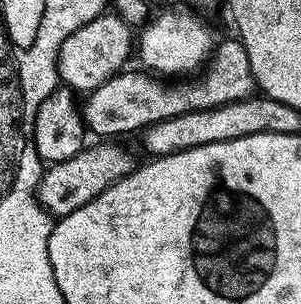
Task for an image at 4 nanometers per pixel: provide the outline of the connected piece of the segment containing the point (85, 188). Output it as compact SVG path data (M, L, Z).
M105 139L100 143L93 143L97 145L84 147L79 150L77 154L71 159L65 159L63 162L55 162L50 164L48 168L42 172L41 181L37 184L37 202L47 210L54 218L60 219L71 215L71 211L79 211L79 207L83 207L87 203L91 203L91 199L95 199L107 189L111 187L119 179L123 179L132 173L135 168L135 160L124 149L124 144L118 143L113 139Z

